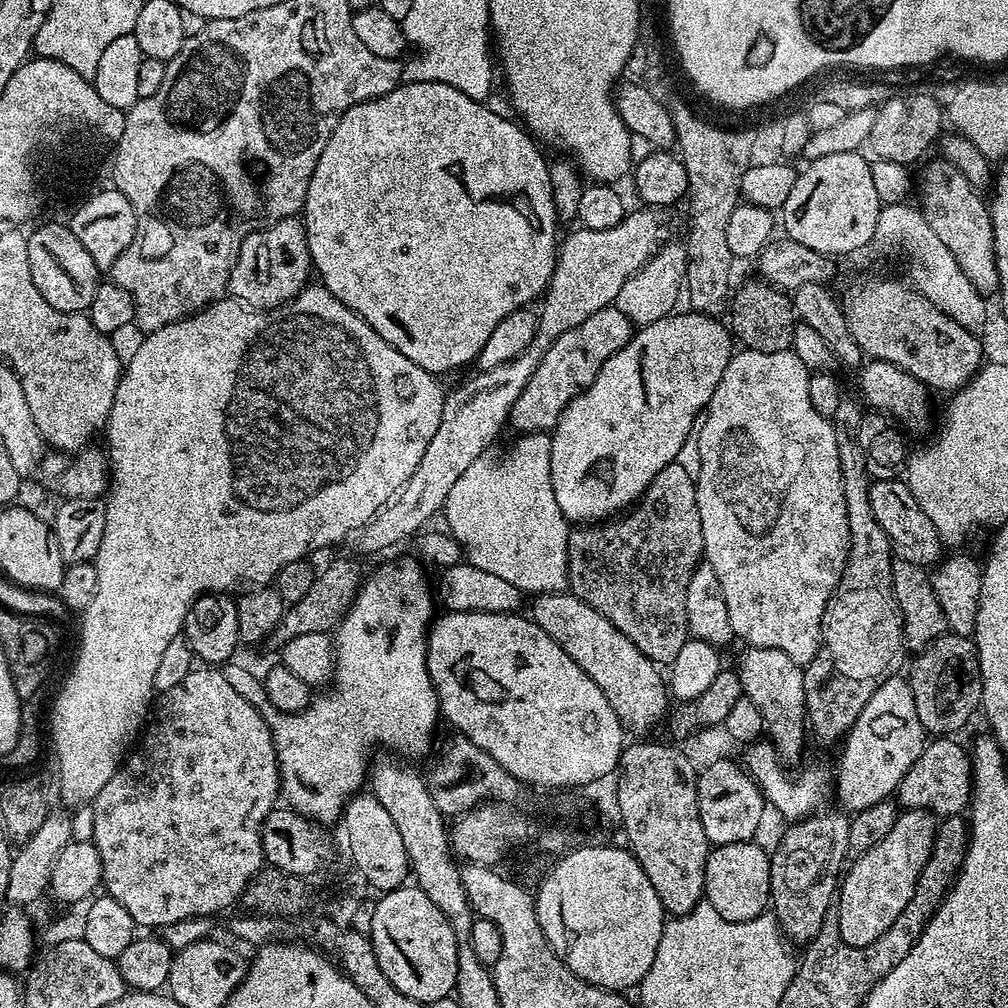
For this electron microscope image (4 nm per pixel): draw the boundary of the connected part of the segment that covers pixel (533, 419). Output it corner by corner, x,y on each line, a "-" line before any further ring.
615,306
597,310
581,325
567,330
542,355
534,374
530,374
530,382
526,382
526,390
518,394
518,402
514,402
512,407
511,427
516,427
515,431
520,434
548,432
555,428
562,410
566,410
571,400
588,388
590,382
594,382
606,358
618,354
618,350
630,342
633,334
632,320

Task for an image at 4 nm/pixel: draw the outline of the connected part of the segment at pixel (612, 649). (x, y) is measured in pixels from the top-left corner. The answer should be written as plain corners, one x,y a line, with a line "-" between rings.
568,590
545,592
533,600
536,601
532,604
530,619
542,626
542,630
546,630
546,634
550,634
550,638
554,638
554,642
558,642
558,646
562,646
562,650
566,650
566,654
570,654
570,658
574,658
574,662
578,662
578,666
582,666
582,670
590,674
590,678
594,678
598,690
606,694
606,702
610,702
614,714
618,714
620,723
629,733
648,732
659,720
661,723
667,717
670,711
670,688
665,677
664,680
660,677
661,669
649,656
642,654
642,650
638,650
638,646
634,646
634,642
630,642
626,634
619,632
606,617
598,614
594,606
582,602

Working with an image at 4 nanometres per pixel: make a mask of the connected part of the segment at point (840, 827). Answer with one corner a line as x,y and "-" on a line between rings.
840,810
820,811
813,811
799,822
789,823
776,849
770,852
770,908
781,932
793,945
806,946
818,930
822,930
822,922
833,911
842,869
850,856
849,817

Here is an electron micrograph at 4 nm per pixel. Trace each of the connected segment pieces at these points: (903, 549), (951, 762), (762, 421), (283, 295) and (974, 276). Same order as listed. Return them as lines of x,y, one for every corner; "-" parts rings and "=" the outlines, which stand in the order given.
903,479
872,480
868,485
868,493
870,510
874,510
874,518
878,518
878,526
886,530
886,538
890,542
895,559
921,566
935,565
941,559
942,545
938,539
938,530
934,530
934,522
930,522
926,514
922,514
914,494
=
936,738
925,743
922,754
902,778
898,789
901,809
926,808
937,817
956,816
972,799
972,757
956,738
=
790,350
774,354
737,351
726,366
722,382
718,382
703,413
702,423
695,433
698,438
700,469
694,479
698,498
698,518
702,518
704,560
712,567
714,574
718,574
718,582
722,582
722,595
726,597
726,614
730,614
733,637
737,641
745,640
745,645
753,648
782,650
782,654
794,658
794,662
801,666
808,665
820,649
822,614
826,610
826,602
830,602
830,598
836,595
836,587
844,573
844,563
848,561
850,538
846,494
842,492
842,474
838,462
838,442
834,438
831,419
818,414
818,410
814,410
810,402
809,375
810,370
804,365
802,358
798,358
=
296,218
280,220
251,232
242,242
228,279
228,292
252,310
281,308
306,287
313,272
303,223
=
943,158
930,161
925,166
924,173
921,176
919,173
918,196
919,192
920,201
918,201
918,207
920,213
924,216
925,222
930,226
930,230
934,230
934,238
938,238
942,242
942,246
946,246
946,250
950,250
954,262
958,262
962,274
966,274
966,278
970,278
970,282
974,285
977,292
981,294
989,294
988,292
995,293
999,289
1000,279
998,278
996,251
994,250
992,214
985,197
983,200
977,188
950,161

